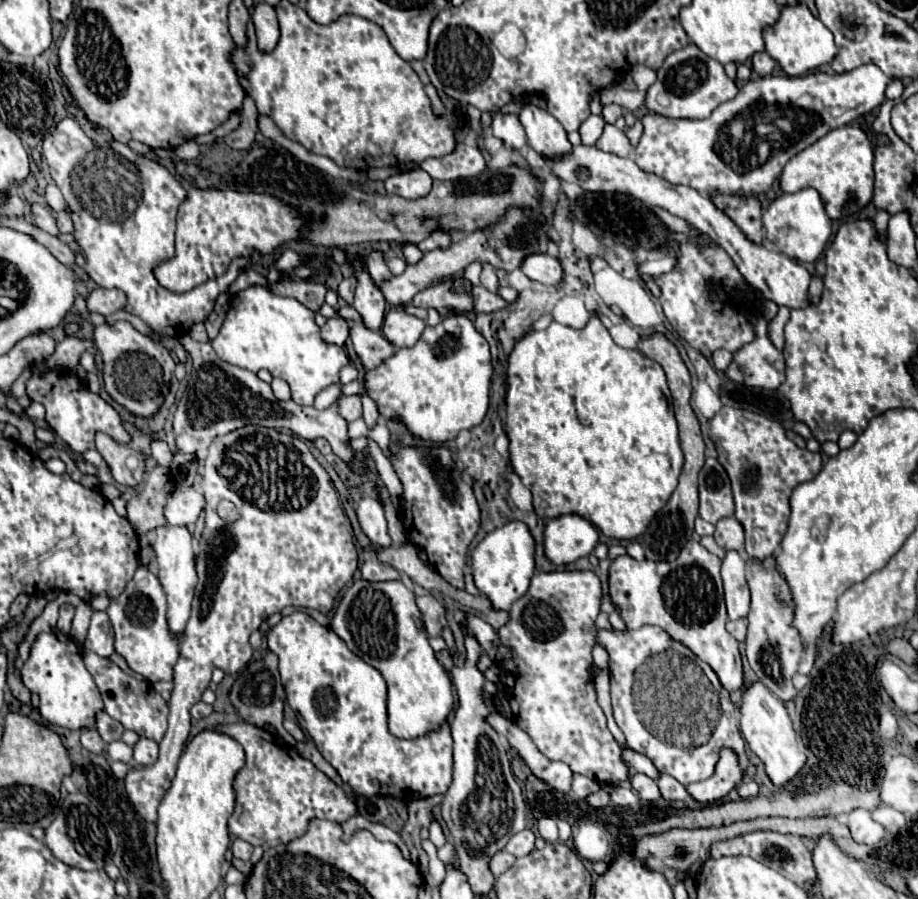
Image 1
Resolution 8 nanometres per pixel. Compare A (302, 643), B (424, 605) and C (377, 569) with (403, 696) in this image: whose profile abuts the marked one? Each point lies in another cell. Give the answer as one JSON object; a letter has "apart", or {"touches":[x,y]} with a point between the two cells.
{"A":{"touches":[386,688]},"B":{"touches":[421,617]},"C":{"touches":[378,581]}}

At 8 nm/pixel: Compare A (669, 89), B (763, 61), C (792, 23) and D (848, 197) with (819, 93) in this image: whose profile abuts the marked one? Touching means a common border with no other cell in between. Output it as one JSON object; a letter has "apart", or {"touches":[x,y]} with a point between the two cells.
{"A":{"touches":[694,118]},"B":{"touches":[765,75]},"C":{"touches":[797,75]},"D":{"touches":[812,144]}}

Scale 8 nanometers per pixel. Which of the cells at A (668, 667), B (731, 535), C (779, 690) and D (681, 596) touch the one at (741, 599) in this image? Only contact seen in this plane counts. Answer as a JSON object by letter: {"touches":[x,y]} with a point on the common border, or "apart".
{"A":"apart","B":{"touches":[737,552]},"C":{"touches":[748,587]},"D":{"touches":[723,590]}}

